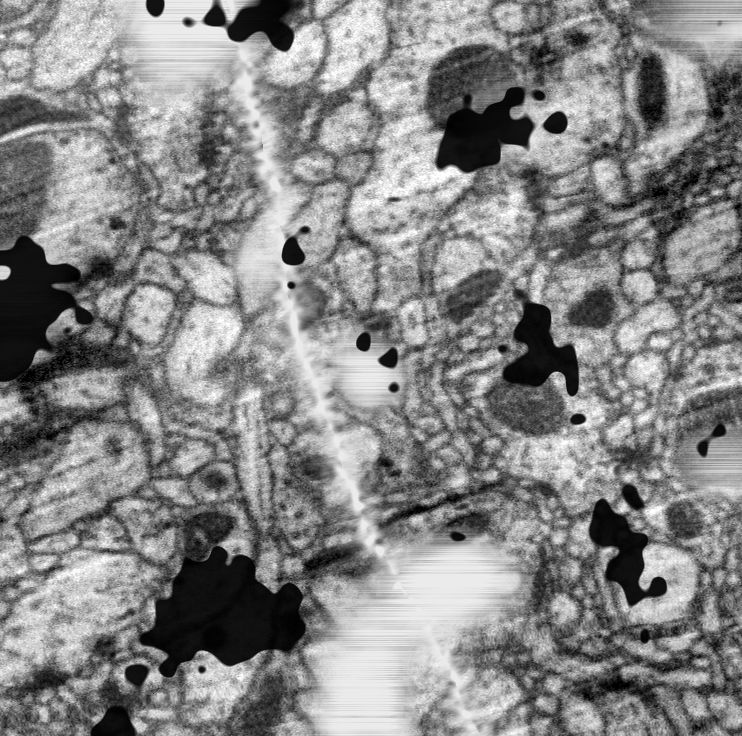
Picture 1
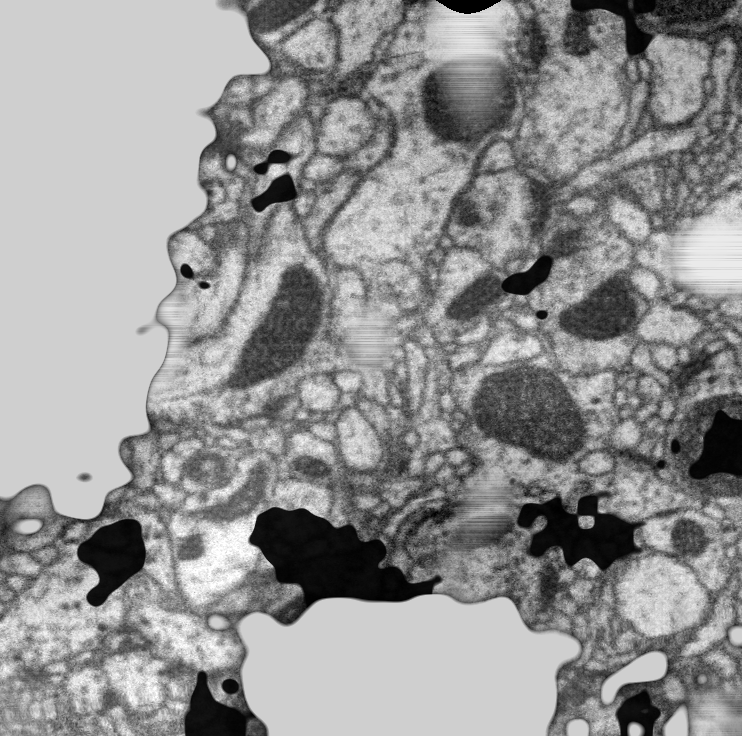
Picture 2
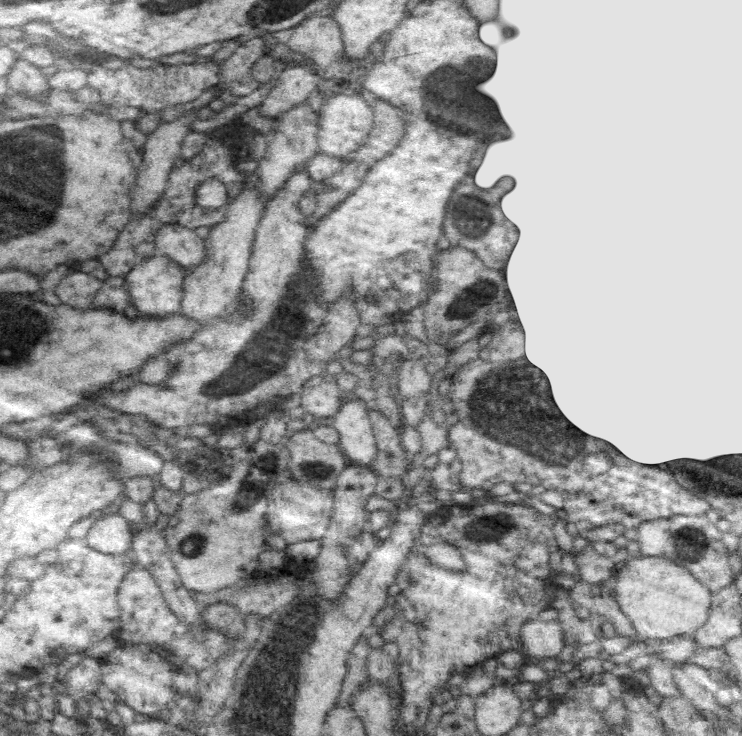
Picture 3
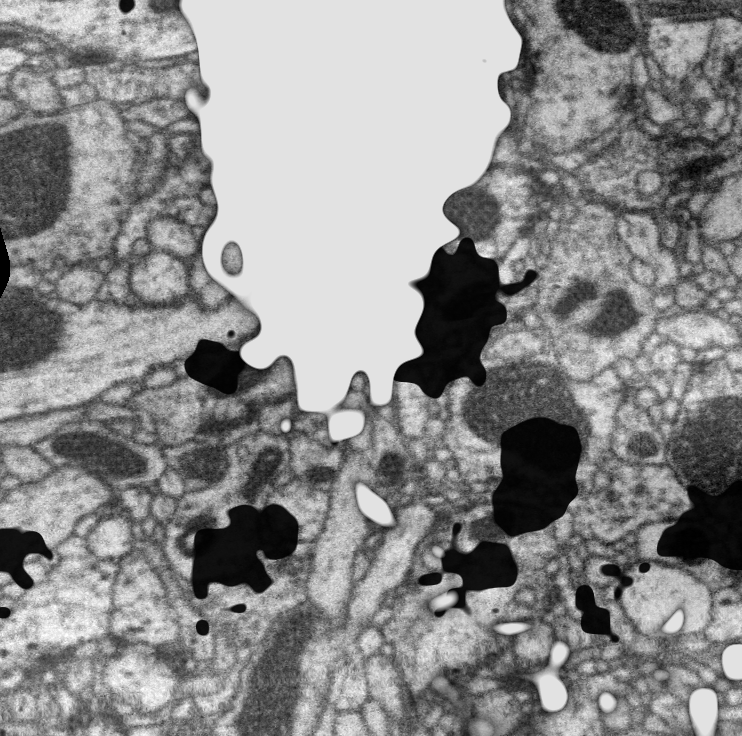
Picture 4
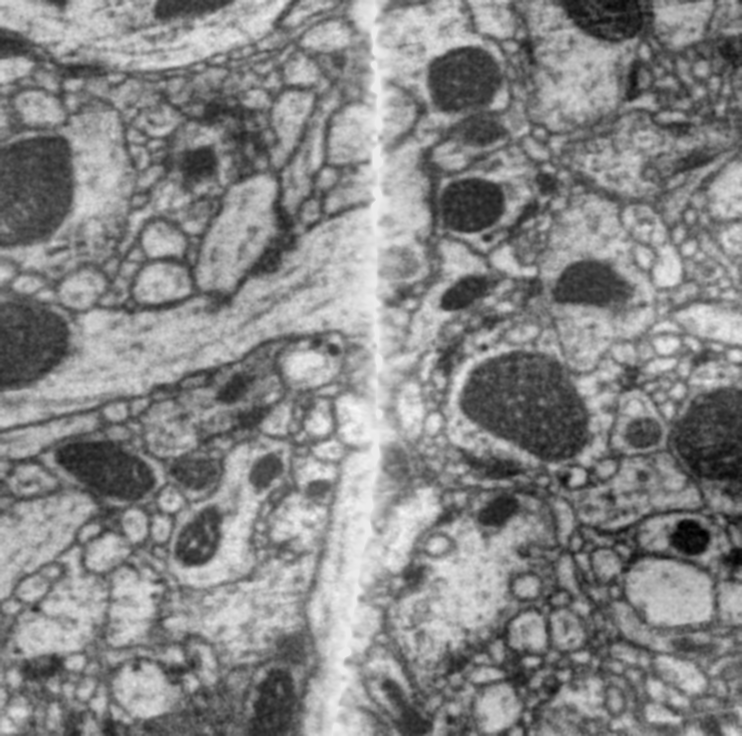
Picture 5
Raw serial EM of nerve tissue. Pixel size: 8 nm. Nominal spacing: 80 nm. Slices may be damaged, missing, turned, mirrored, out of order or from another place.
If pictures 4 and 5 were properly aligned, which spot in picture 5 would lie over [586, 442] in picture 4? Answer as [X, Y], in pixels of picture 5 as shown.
[587, 431]

